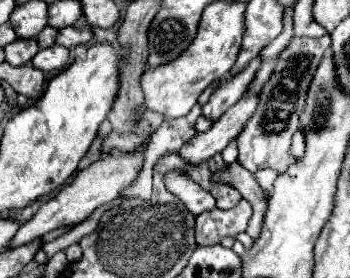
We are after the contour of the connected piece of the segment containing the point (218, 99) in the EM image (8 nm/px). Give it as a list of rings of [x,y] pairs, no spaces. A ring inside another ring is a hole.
[[[255,56],[247,68],[243,72],[239,72],[237,76],[229,78],[229,80],[221,80],[219,88],[215,90],[215,94],[209,98],[209,102],[203,106],[203,116],[209,118],[211,122],[215,122],[217,118],[221,118],[221,114],[225,114],[249,88],[249,84],[253,82],[257,70],[261,68],[263,58]]]

